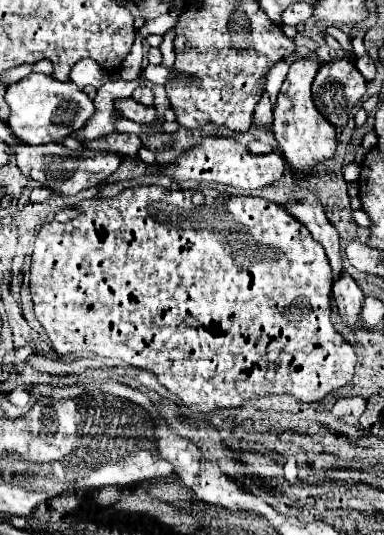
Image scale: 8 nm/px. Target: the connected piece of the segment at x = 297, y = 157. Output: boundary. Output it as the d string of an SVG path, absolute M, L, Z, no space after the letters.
M299 57L291 65L287 65L285 60L280 60L266 76L266 90L273 106L271 129L275 133L275 139L279 141L285 159L303 173L309 173L313 163L331 159L335 153L335 127L317 111L311 99L311 83L319 71L319 65L321 63L317 57Z

